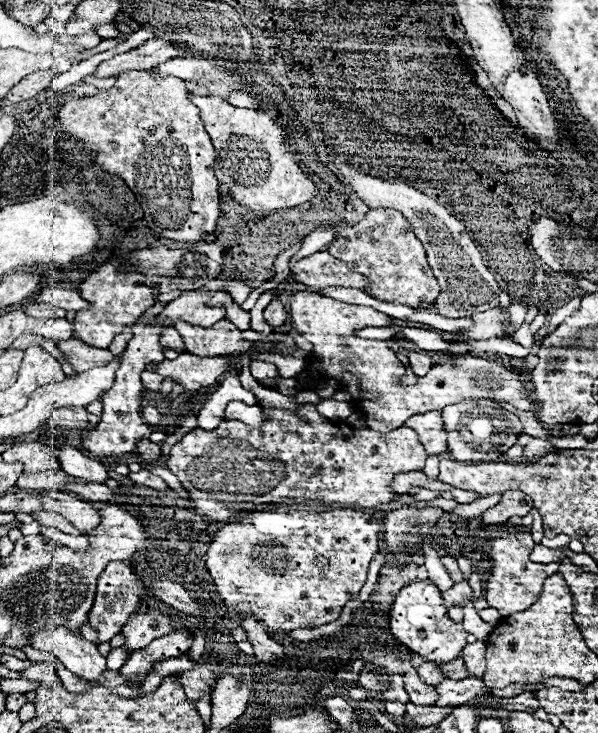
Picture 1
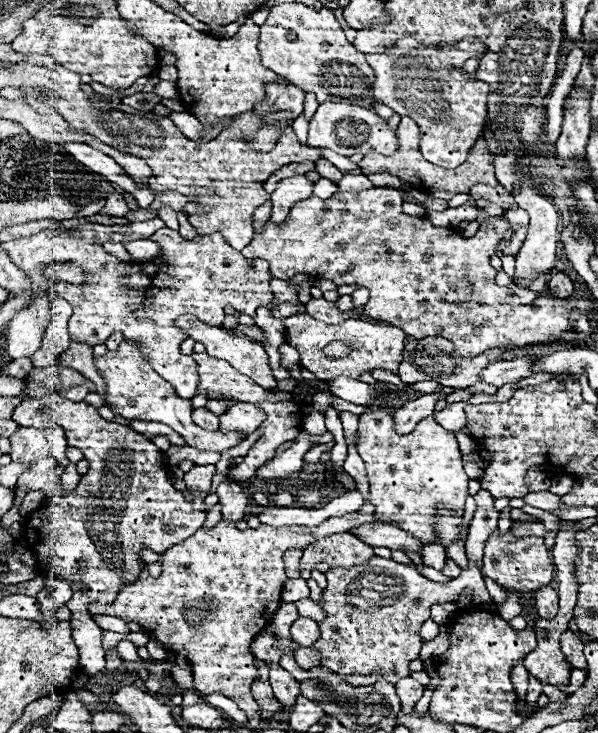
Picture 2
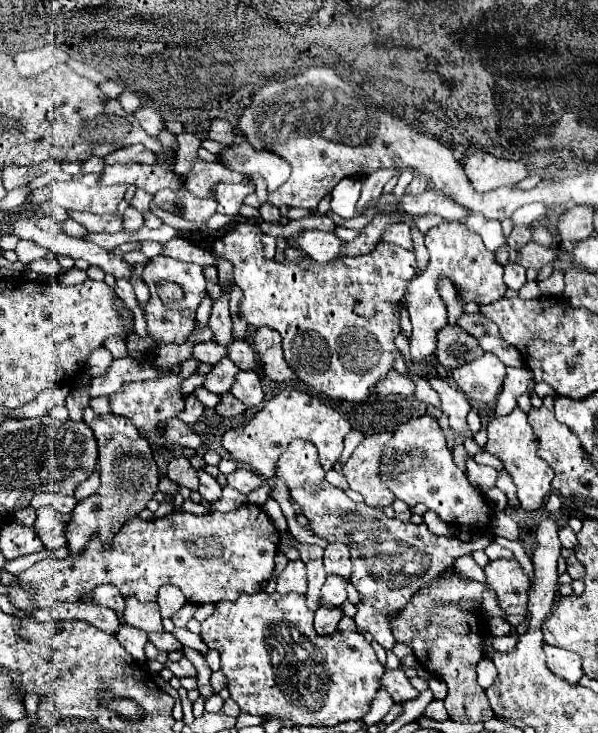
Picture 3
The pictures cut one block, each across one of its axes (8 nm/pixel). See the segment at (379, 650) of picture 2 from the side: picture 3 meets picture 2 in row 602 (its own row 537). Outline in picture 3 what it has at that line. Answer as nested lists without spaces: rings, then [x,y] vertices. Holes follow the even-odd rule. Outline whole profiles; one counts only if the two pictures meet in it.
[[[292,440],[286,448],[286,452],[280,456],[278,464],[276,464],[276,478],[282,478],[290,490],[290,496],[296,500],[296,504],[302,508],[304,516],[308,518],[312,530],[316,536],[328,540],[329,543],[344,542],[348,544],[350,552],[352,552],[352,564],[354,564],[354,572],[352,572],[352,584],[354,588],[362,594],[362,602],[358,604],[358,614],[354,618],[358,630],[362,632],[370,632],[372,638],[386,650],[392,650],[396,640],[392,636],[390,630],[390,620],[388,620],[388,612],[398,612],[404,604],[408,604],[408,600],[414,596],[416,590],[428,586],[434,578],[438,578],[442,572],[446,572],[448,568],[454,566],[454,562],[464,556],[464,554],[472,554],[476,550],[484,550],[490,544],[490,534],[482,532],[478,536],[474,536],[474,540],[470,542],[462,542],[458,538],[444,538],[444,536],[434,536],[428,532],[426,524],[414,524],[414,522],[400,522],[396,518],[388,518],[384,516],[382,510],[372,508],[368,504],[356,504],[352,502],[344,490],[328,484],[328,480],[324,478],[326,472],[322,470],[320,462],[318,462],[318,452],[316,446],[308,440]]]

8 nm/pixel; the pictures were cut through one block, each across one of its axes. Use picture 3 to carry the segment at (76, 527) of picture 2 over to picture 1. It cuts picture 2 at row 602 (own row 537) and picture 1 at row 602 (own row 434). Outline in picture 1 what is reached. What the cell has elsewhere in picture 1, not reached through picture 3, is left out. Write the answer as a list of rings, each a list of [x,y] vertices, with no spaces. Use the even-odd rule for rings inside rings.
[[[110,562],[106,570],[98,578],[98,590],[96,590],[96,600],[88,616],[88,624],[98,630],[98,640],[106,642],[112,640],[120,630],[124,628],[126,620],[140,608],[140,602],[144,598],[144,582],[142,576],[134,570],[134,564],[126,562]]]

